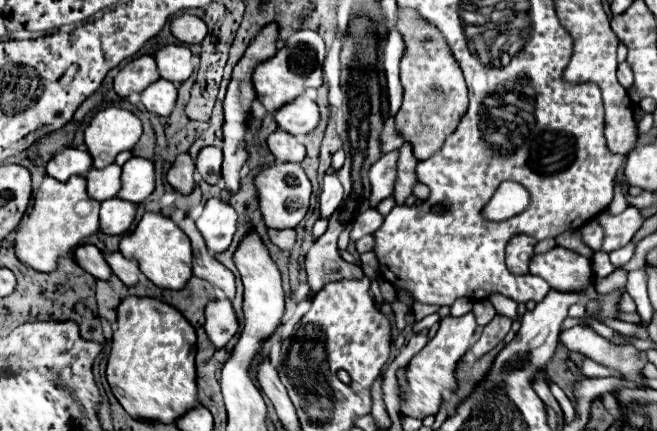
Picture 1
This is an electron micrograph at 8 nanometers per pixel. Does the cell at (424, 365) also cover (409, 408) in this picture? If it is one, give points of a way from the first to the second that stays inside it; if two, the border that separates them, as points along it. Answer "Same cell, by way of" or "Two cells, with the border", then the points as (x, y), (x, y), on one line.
Same cell, by way of (418, 397)

